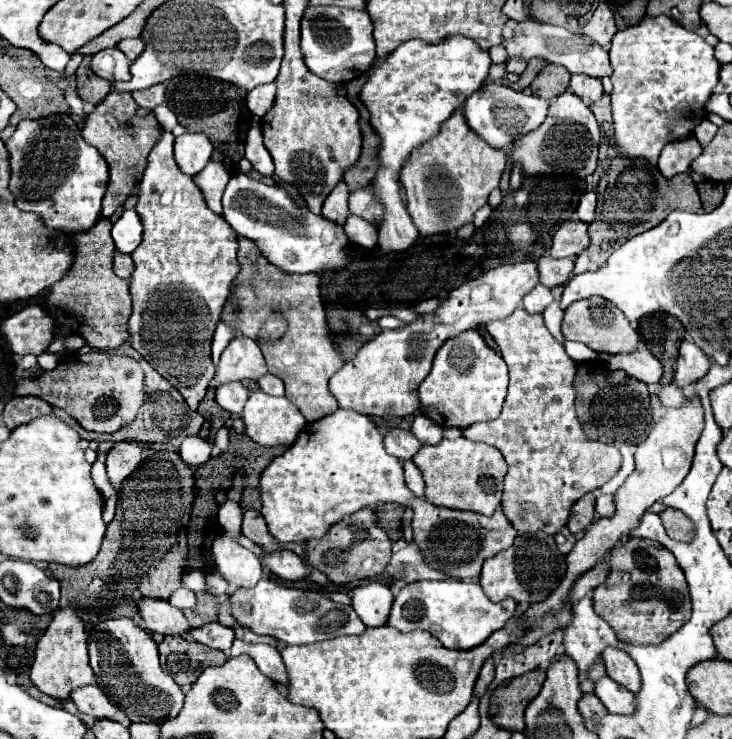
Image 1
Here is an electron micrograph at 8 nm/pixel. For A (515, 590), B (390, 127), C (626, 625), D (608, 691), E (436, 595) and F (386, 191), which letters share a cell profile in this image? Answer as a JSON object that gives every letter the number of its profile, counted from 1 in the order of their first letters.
{"A":1,"B":2,"C":3,"D":4,"E":5,"F":2}

